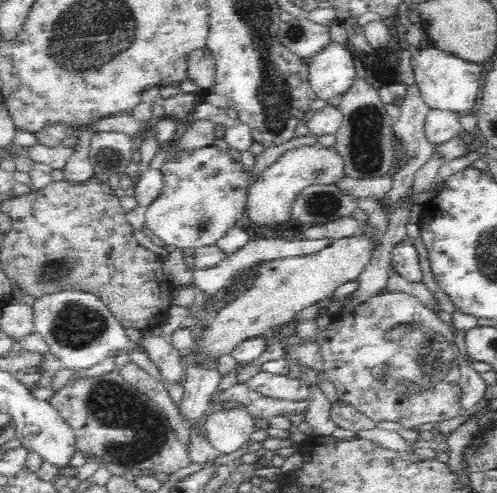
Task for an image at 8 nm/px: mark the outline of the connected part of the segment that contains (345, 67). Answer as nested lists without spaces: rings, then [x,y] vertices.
[[[330,42],[309,64],[309,84],[317,99],[332,100],[348,92],[356,77],[352,50]]]

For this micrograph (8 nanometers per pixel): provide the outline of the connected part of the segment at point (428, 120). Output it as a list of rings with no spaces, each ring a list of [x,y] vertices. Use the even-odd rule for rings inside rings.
[[[429,108],[425,118],[424,128],[424,132],[428,141],[430,141],[430,143],[436,142],[438,144],[442,144],[443,142],[450,140],[452,137],[464,135],[462,124],[460,124],[461,115],[465,114],[442,110],[439,108]]]

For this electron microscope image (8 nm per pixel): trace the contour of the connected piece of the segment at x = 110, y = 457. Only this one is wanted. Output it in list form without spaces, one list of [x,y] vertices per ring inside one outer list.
[[[118,370],[104,374],[100,378],[80,380],[77,376],[62,388],[54,390],[47,401],[54,407],[61,419],[74,431],[76,448],[104,462],[118,464],[128,470],[156,470],[160,476],[167,477],[192,464],[188,447],[183,444],[172,429],[166,413],[149,396],[128,384]]]

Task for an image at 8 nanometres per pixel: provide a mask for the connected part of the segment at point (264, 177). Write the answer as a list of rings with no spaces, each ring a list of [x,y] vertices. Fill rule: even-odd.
[[[319,143],[302,144],[286,150],[276,158],[274,164],[261,172],[250,184],[247,192],[246,208],[249,220],[257,226],[282,227],[291,223],[289,210],[296,195],[310,185],[336,184],[345,176],[345,163],[339,149],[328,148]]]

